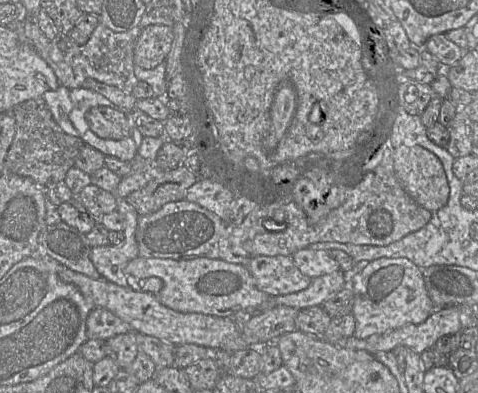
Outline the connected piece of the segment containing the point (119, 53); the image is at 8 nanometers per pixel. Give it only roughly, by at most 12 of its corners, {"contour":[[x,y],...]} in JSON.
{"contour":[[99,23],[83,45],[69,44],[68,89],[87,78],[132,94],[133,51],[142,28]]}

